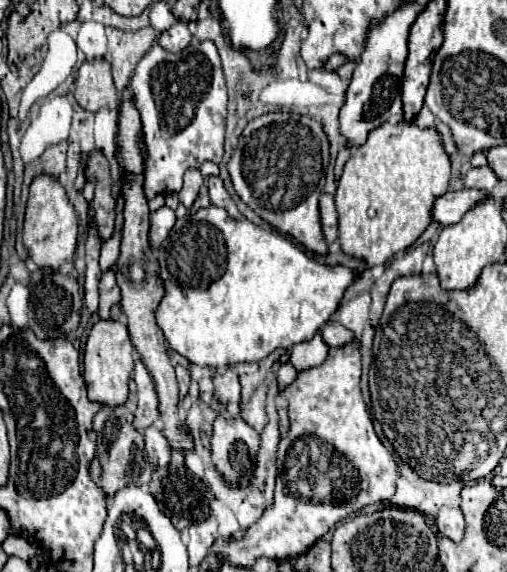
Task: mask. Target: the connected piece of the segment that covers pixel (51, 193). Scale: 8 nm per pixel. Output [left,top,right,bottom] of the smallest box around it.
[23,175,77,273]

